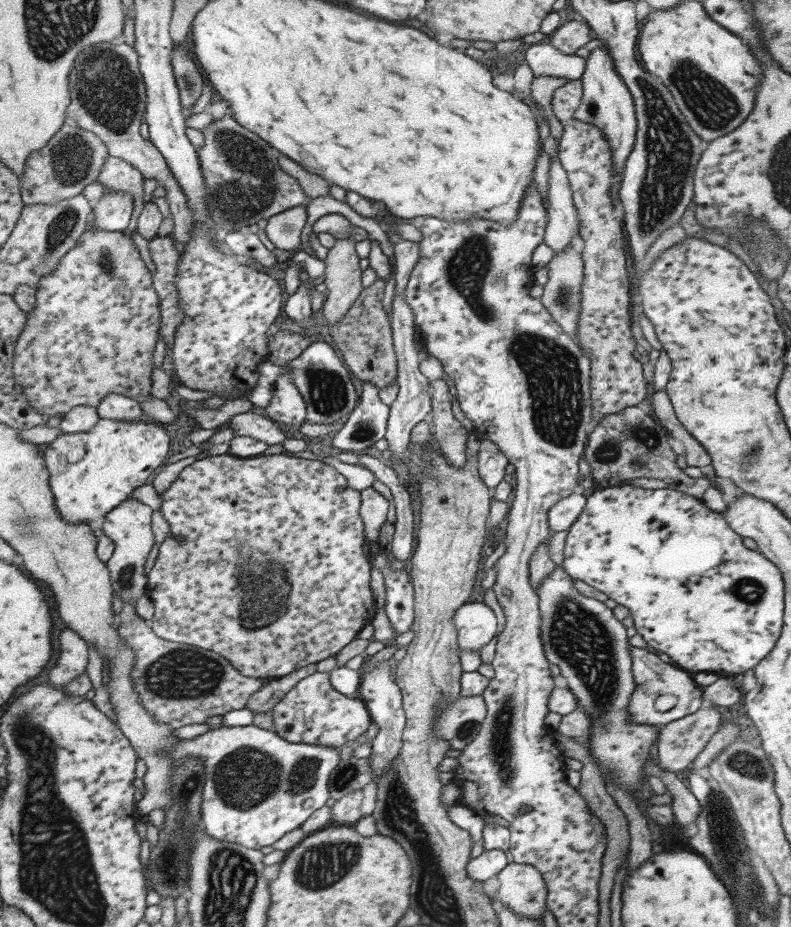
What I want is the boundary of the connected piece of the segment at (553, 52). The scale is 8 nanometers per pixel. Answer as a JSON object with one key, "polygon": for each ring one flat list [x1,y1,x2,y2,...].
{"polygon":[[546,39,533,43,524,53,524,62,533,76,555,76,563,80,577,80,585,70,585,60,574,54,563,54]]}

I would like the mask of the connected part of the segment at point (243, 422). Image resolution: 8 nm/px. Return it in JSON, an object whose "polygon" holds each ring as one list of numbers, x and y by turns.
{"polygon":[[251,410,233,415,229,420,229,428,235,431,235,436,255,438,269,446,287,439,276,422]]}

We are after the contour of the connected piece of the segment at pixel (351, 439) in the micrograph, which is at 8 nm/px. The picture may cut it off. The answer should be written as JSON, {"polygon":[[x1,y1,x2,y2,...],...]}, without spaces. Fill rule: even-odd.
{"polygon":[[362,383,362,388,359,403,331,440,333,448,359,454,385,435,389,407,378,400,378,388,373,384]]}

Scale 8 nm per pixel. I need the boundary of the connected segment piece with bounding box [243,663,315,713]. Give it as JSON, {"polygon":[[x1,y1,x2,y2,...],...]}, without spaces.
{"polygon":[[315,663,298,668,288,675,270,679,269,682,265,683,265,686,259,688,257,692,253,692,253,694,247,698,247,702,245,702,245,706,243,707,251,709,251,711,255,713,269,713,273,706,277,704,277,701,281,700,281,697,285,696,285,693,289,692,289,689,293,688,293,685,297,684,298,680,314,672]]}

